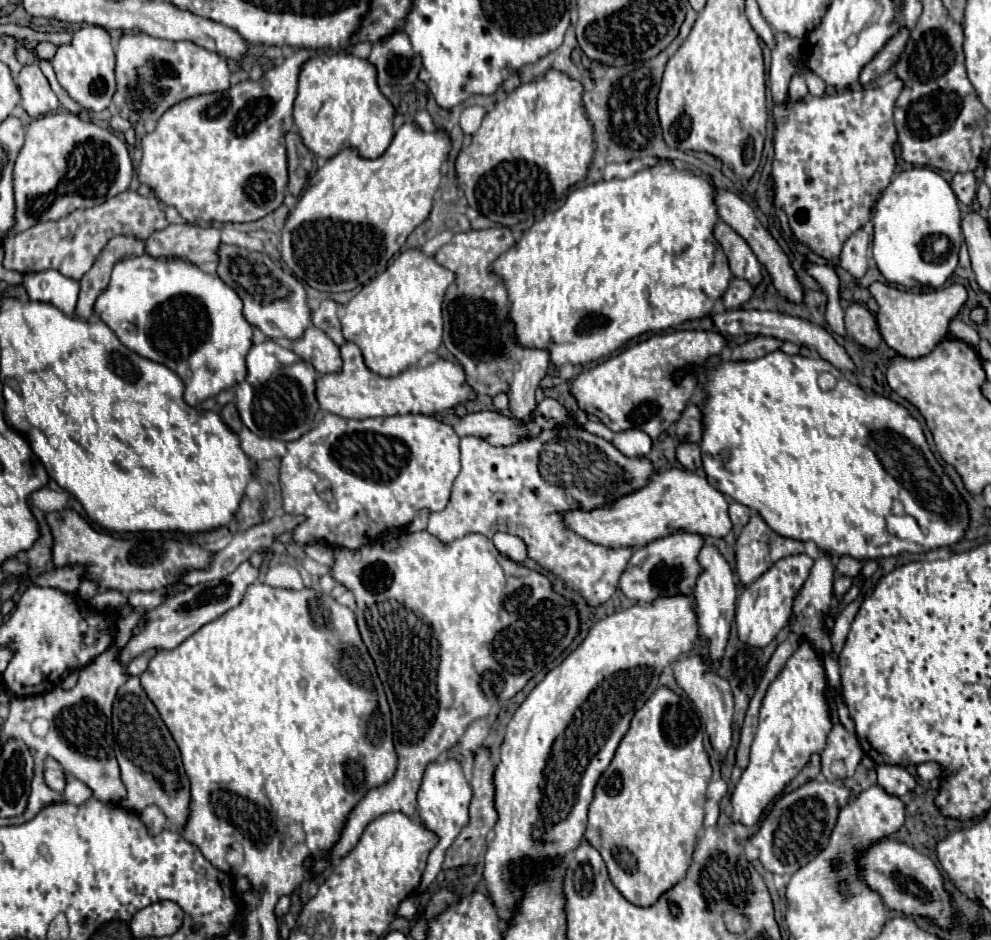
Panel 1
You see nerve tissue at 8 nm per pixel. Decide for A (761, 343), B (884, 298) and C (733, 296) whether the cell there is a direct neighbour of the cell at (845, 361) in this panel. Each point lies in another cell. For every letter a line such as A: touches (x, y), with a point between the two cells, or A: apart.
A: touches (771, 336)
B: apart
C: touches (733, 308)

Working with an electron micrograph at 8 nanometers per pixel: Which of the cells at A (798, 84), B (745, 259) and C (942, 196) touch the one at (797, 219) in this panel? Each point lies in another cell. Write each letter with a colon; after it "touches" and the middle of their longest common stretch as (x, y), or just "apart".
A: touches (797, 99)
B: apart
C: touches (878, 195)

